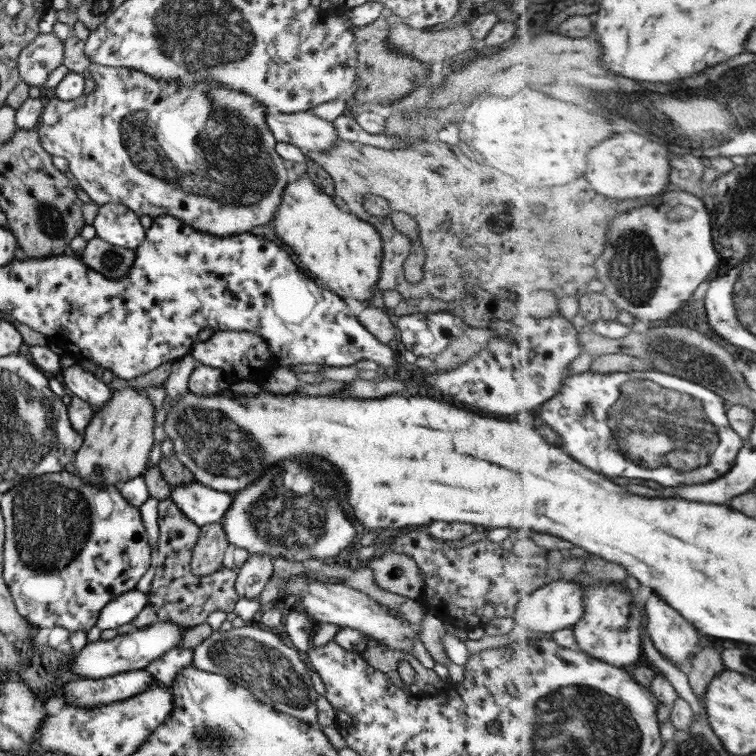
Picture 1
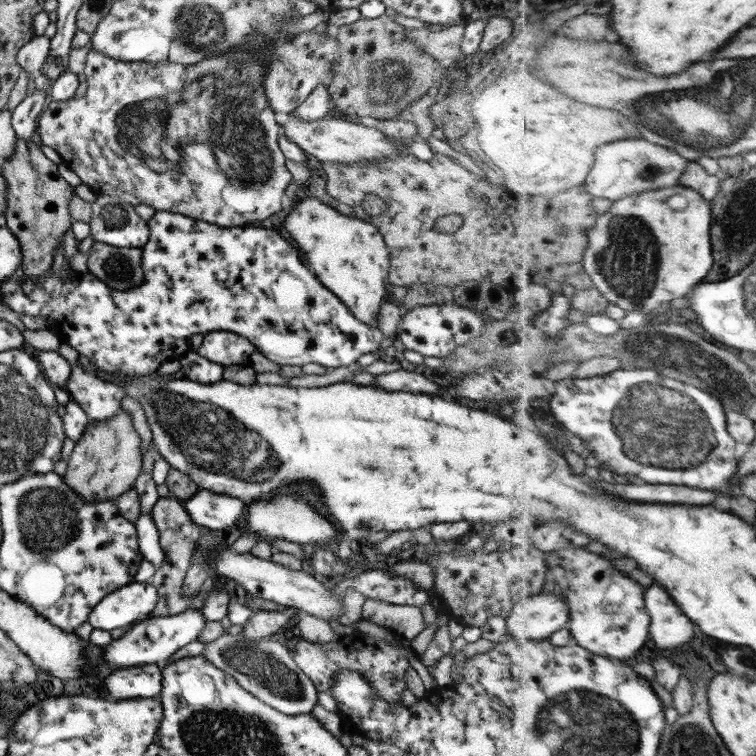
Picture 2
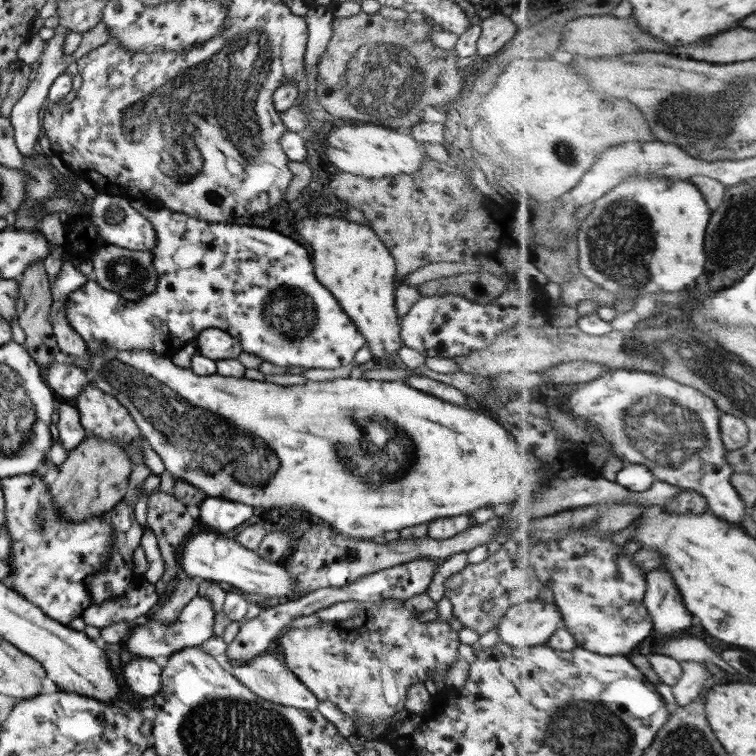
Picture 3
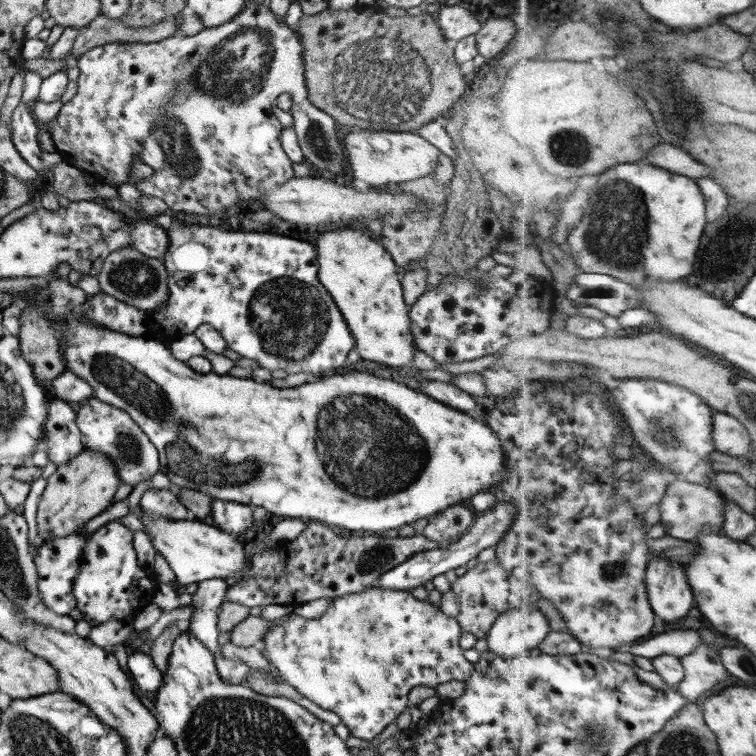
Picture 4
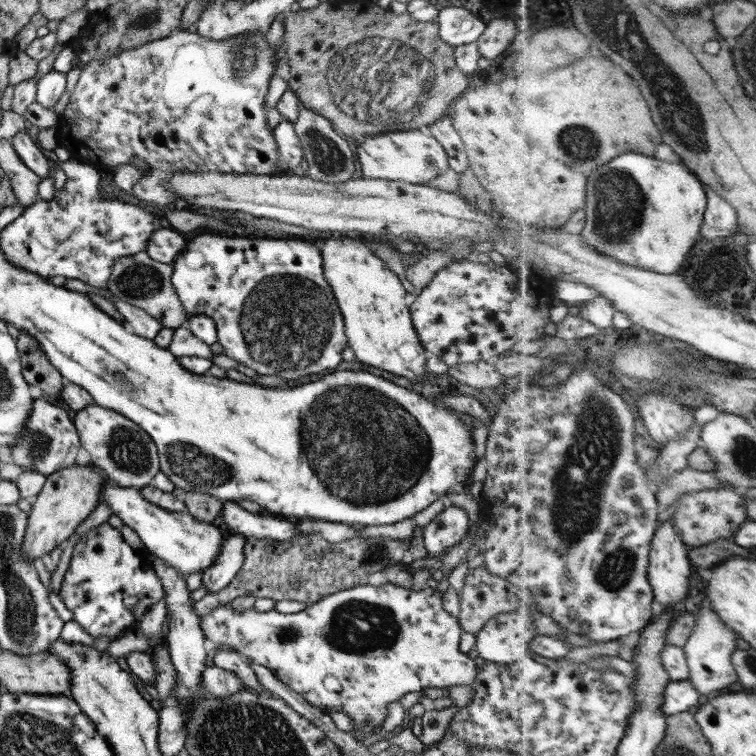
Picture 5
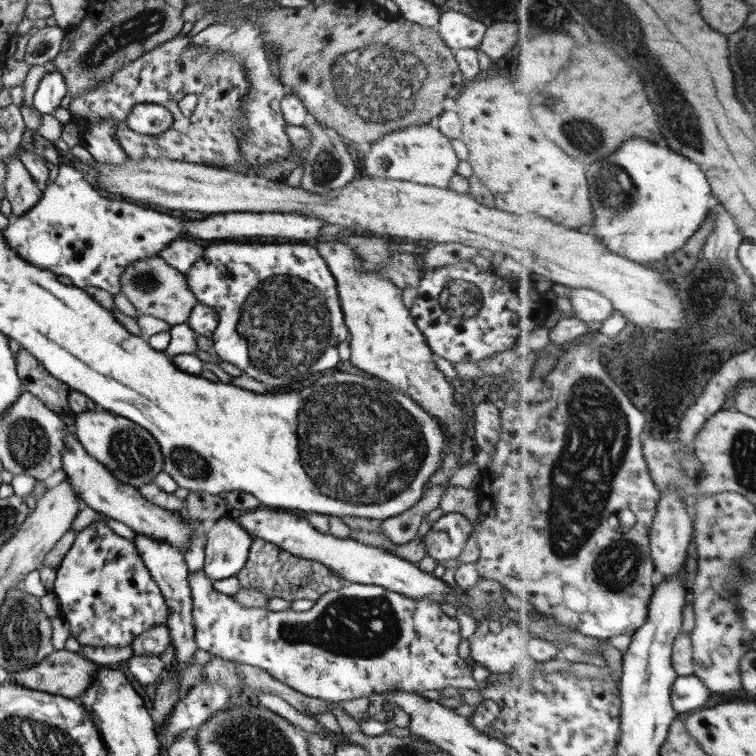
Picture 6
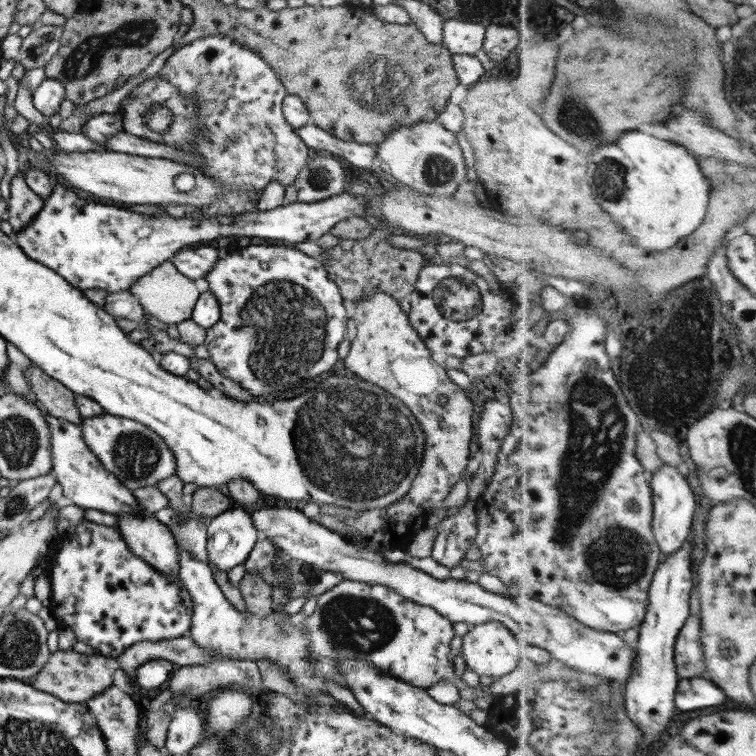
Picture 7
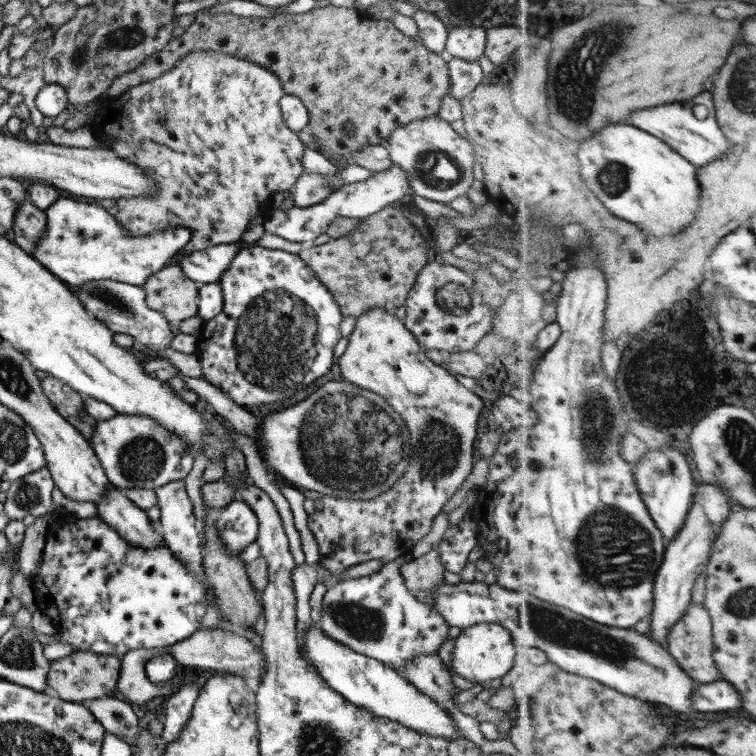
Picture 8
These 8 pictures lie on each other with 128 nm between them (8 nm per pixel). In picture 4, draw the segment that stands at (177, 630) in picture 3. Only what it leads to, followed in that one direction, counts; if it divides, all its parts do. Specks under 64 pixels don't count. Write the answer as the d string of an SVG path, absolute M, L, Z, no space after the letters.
M210 578L198 583L197 591L192 595L190 620L187 630L196 636L215 657L221 656L218 636L218 614L228 585L224 578Z

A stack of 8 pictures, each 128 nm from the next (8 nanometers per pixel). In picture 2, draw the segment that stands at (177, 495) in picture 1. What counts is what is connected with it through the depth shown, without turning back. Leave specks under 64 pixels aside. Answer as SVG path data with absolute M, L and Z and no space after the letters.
M200 488L182 503L192 522L205 530L222 530L229 534L244 516L246 507L245 502L239 498Z

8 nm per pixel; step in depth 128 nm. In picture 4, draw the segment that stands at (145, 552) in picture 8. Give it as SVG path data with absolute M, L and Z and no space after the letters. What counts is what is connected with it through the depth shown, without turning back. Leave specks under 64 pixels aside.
M120 520L108 521L90 534L85 545L72 591L77 598L77 609L84 613L83 619L92 627L108 620L132 621L154 598L158 581L150 568L140 566L132 536L133 531Z

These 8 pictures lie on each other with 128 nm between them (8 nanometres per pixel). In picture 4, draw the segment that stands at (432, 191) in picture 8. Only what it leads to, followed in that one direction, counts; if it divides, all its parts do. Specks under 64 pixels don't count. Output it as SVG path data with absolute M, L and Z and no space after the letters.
M350 129L344 135L348 178L360 178L370 186L416 180L434 172L440 150L426 138L407 132L386 132Z

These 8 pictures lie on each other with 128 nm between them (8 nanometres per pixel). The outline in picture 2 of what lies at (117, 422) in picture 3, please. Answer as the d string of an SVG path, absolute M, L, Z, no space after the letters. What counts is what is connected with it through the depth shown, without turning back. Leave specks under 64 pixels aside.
M67 350L66 356L72 371L64 389L71 396L71 401L84 409L88 422L104 421L116 415L120 411L121 400L127 396L125 388L87 373L80 366L79 354L75 351Z

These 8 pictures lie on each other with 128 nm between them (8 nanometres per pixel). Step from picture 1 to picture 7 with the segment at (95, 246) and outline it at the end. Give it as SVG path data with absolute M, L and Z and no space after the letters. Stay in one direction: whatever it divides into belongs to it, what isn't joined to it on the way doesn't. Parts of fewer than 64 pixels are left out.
M170 260L164 261L160 266L140 276L129 290L150 316L158 318L160 322L167 325L178 325L192 318L196 301L200 296L195 280L184 276L184 273L181 273Z

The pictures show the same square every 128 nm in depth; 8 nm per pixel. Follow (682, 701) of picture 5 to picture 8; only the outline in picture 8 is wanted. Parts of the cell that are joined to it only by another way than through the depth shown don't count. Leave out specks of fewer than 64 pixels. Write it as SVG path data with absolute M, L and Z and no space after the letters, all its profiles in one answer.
M723 678L711 683L698 683L692 700L692 708L698 712L722 712L744 708L744 698L740 690Z

